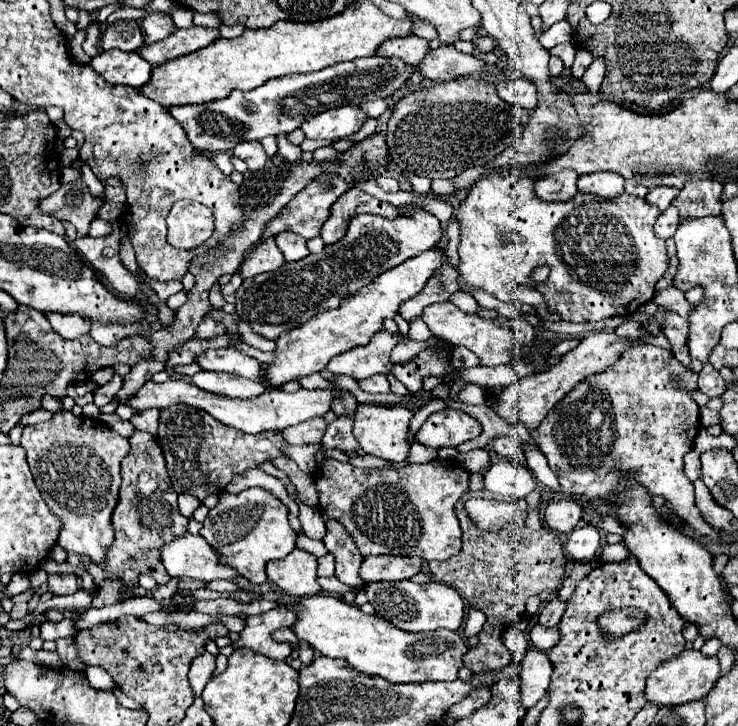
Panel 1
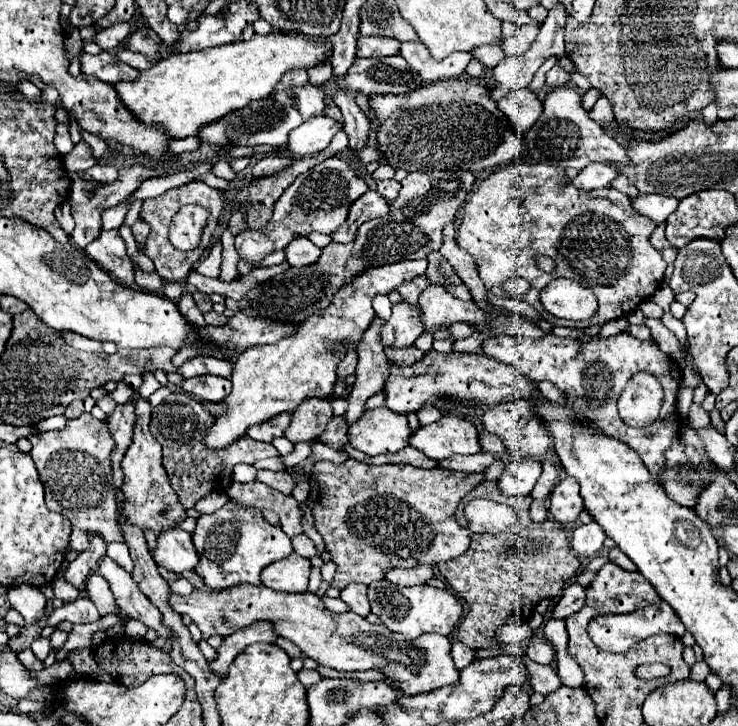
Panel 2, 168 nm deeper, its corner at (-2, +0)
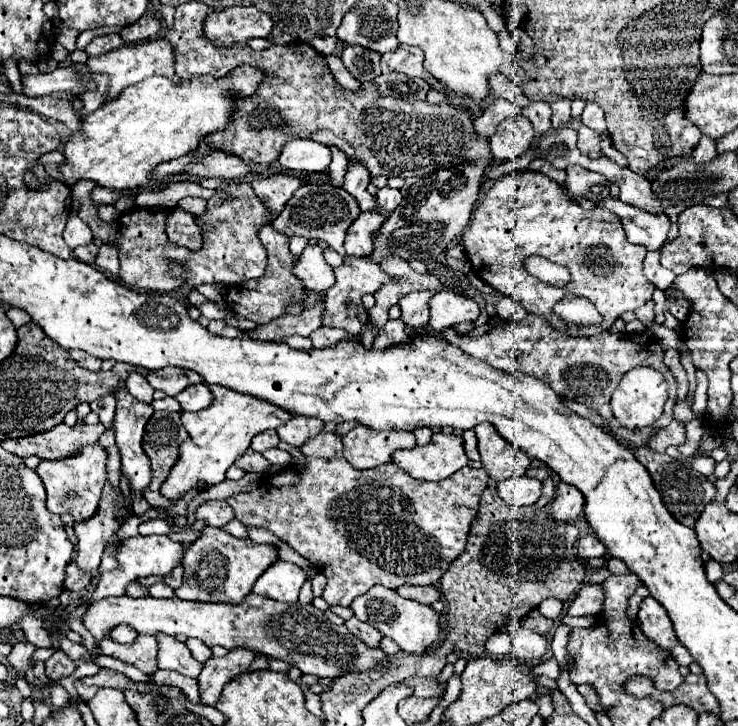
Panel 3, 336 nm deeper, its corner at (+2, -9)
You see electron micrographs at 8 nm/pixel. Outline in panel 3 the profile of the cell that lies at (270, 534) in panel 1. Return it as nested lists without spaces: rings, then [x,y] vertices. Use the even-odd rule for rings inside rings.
[[[205,526],[201,536],[185,550],[185,580],[183,586],[175,590],[175,596],[181,600],[239,604],[243,596],[251,592],[255,580],[277,560],[277,546],[273,544],[255,544],[249,538],[235,538],[221,528]]]

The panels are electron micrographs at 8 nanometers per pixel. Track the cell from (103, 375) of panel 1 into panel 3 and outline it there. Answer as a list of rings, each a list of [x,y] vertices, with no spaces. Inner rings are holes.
[[[193,384],[193,386],[187,386],[181,394],[177,394],[175,400],[181,404],[181,410],[197,412],[207,408],[213,402],[213,394],[207,384]]]

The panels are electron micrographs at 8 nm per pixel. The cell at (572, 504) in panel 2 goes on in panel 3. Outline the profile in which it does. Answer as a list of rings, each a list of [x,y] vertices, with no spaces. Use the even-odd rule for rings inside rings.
[[[559,482],[555,488],[555,498],[549,504],[553,520],[559,524],[573,524],[583,512],[583,502],[583,494],[577,488]]]

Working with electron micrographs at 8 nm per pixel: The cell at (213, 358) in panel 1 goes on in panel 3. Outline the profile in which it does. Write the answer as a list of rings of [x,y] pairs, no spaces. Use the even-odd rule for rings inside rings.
[[[171,366],[149,372],[147,380],[153,388],[163,390],[167,396],[177,396],[187,386],[203,382],[201,376],[197,376],[197,372],[189,372],[189,370],[183,370],[183,368],[171,368]]]

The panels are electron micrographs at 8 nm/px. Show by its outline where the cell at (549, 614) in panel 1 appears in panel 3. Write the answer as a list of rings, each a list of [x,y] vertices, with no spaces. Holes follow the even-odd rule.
[[[585,584],[577,596],[571,600],[567,614],[569,616],[593,616],[601,610],[603,604],[603,594],[601,594],[601,586],[591,586]]]

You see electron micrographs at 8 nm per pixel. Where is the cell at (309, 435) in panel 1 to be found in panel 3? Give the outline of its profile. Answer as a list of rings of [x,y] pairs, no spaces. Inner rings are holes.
[[[293,416],[287,424],[277,428],[279,438],[291,446],[297,446],[297,448],[301,444],[305,444],[305,440],[317,436],[319,432],[323,432],[321,420],[315,420],[309,416]]]

